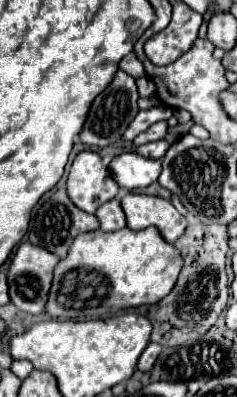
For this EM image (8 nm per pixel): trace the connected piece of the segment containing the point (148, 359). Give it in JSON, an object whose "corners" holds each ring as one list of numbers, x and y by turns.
{"corners":[[151,342,151,344,143,350,143,354,141,354,141,358,139,358,137,368,139,368,141,372,149,372,149,370,153,368,153,364,155,364,155,360,157,360,157,356,159,356,159,354,161,354,161,346]]}

